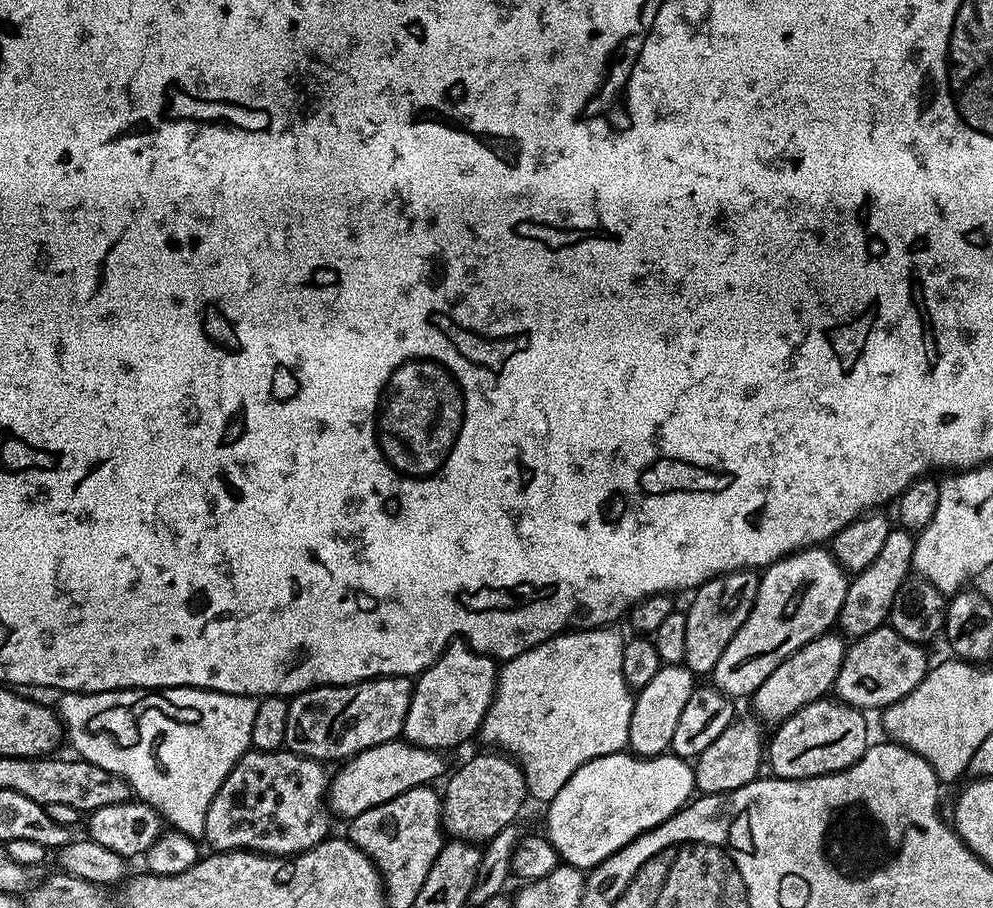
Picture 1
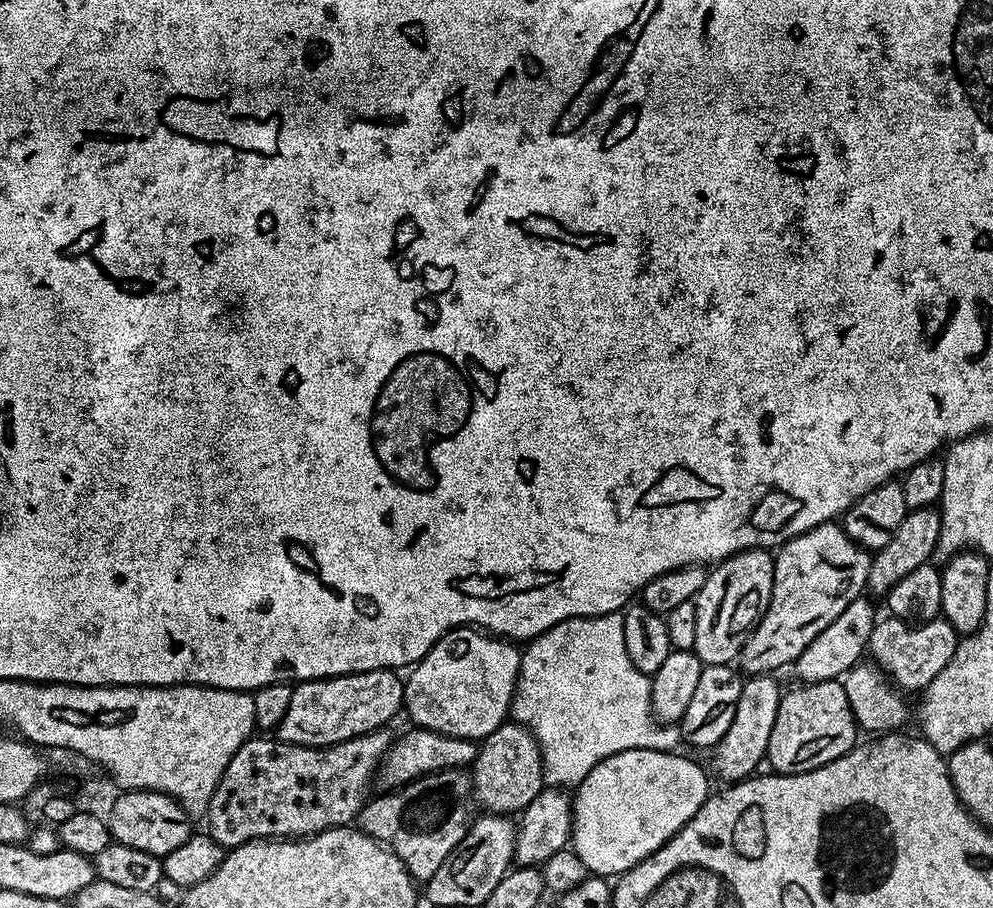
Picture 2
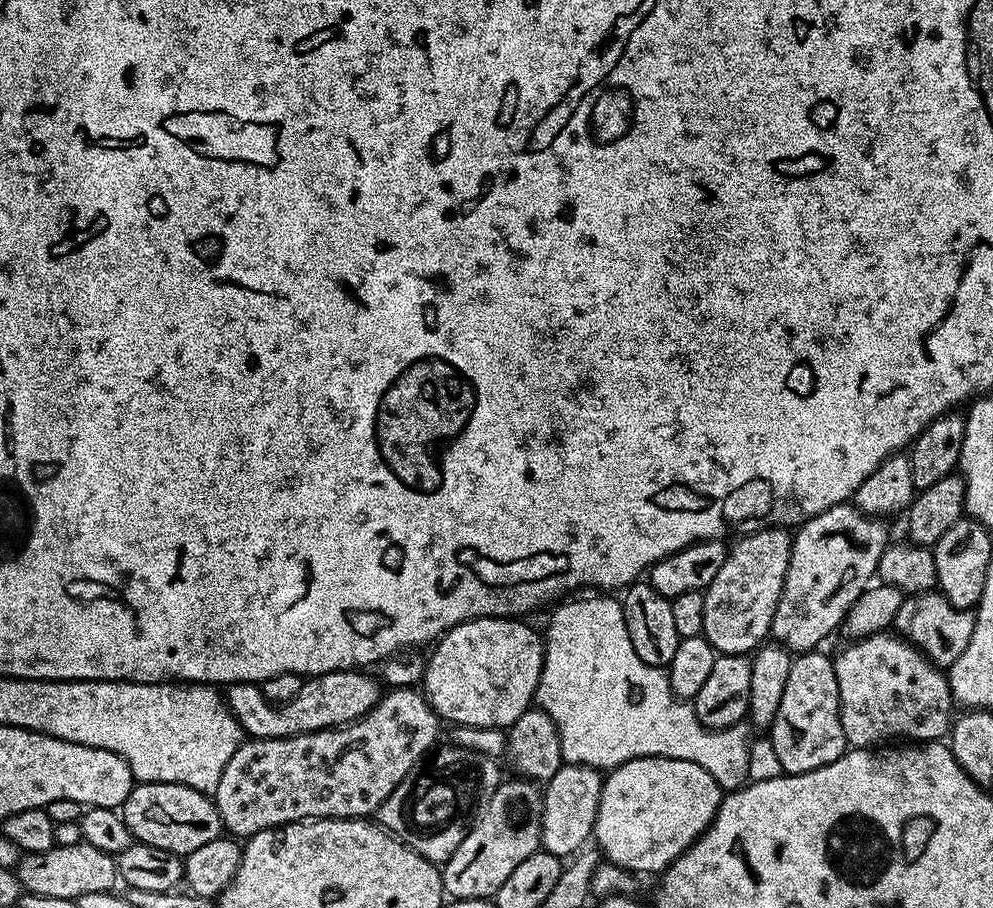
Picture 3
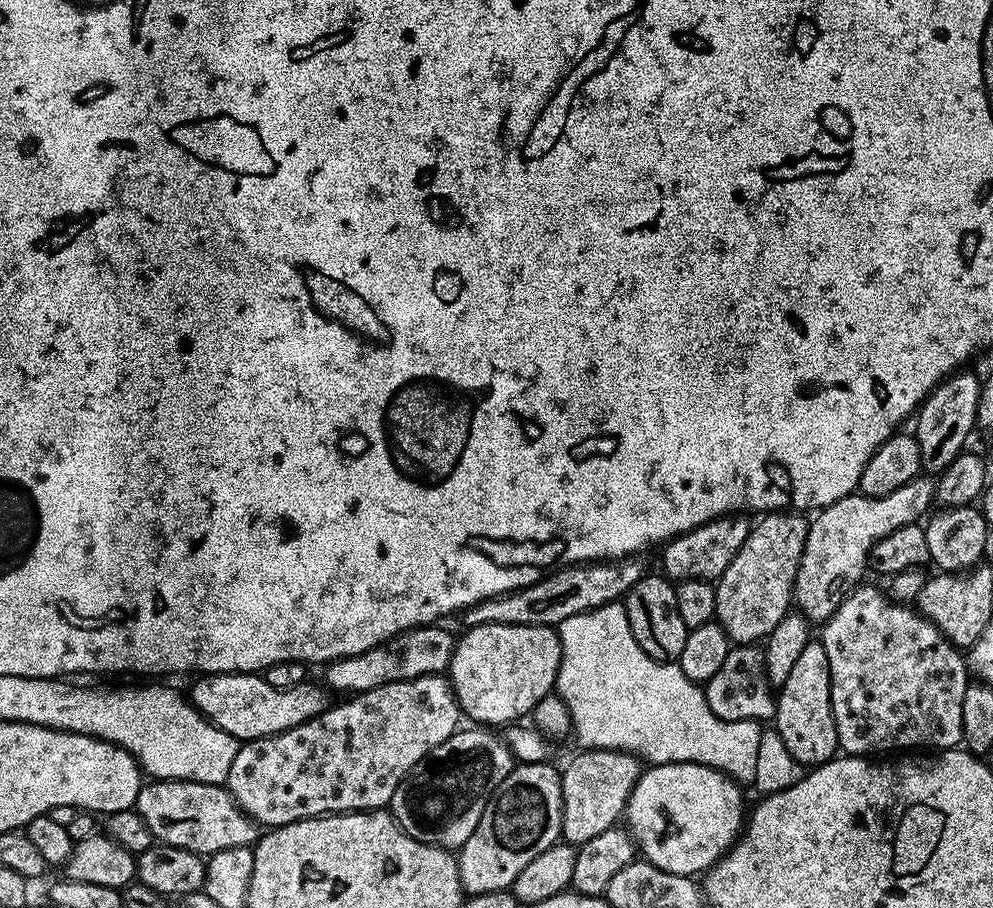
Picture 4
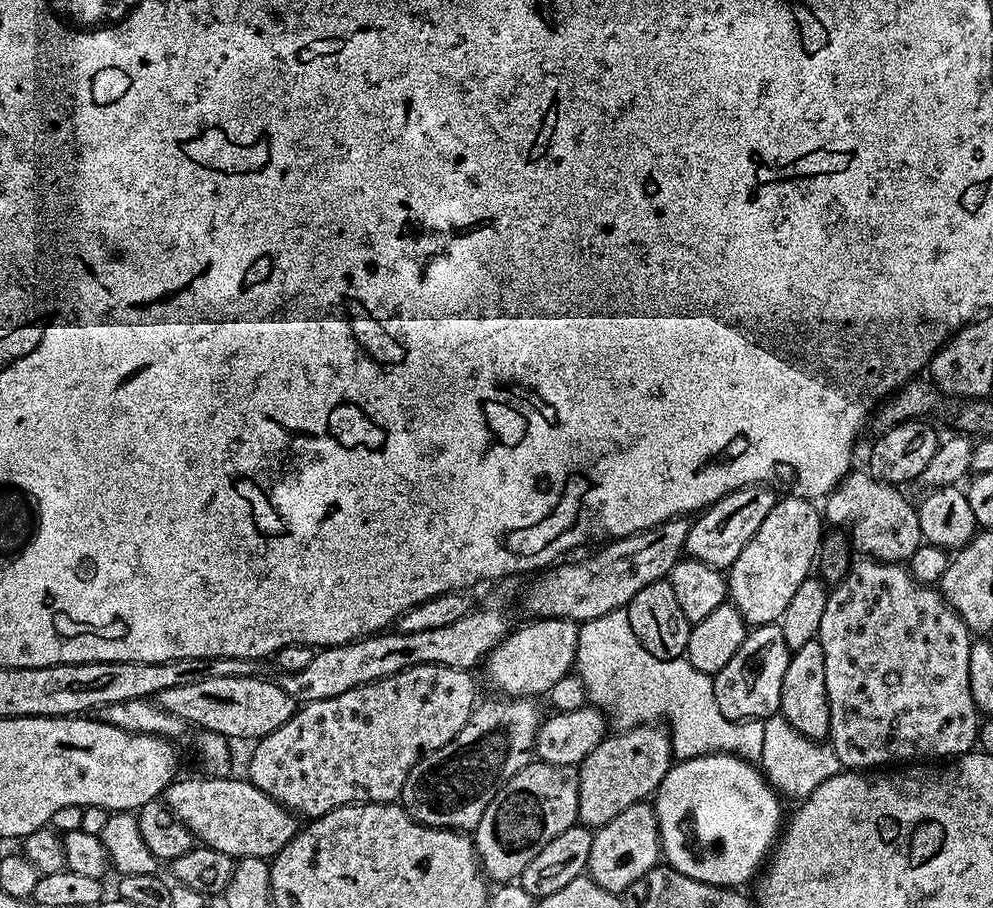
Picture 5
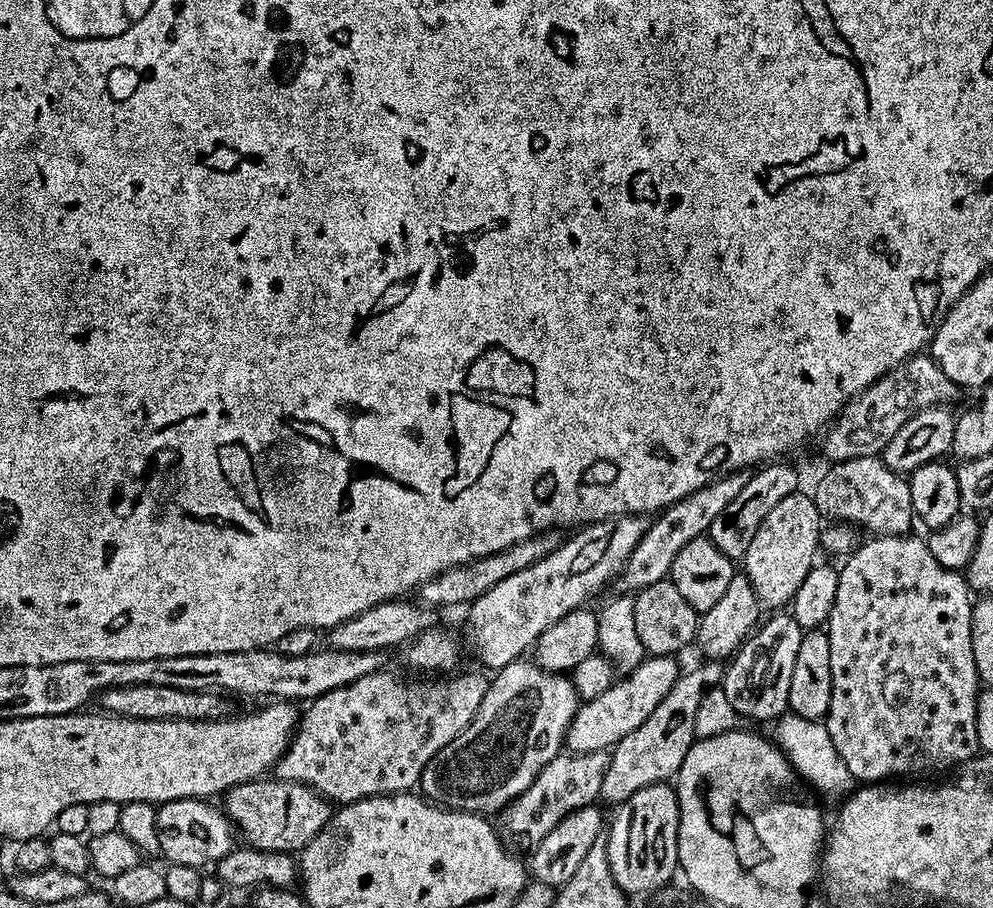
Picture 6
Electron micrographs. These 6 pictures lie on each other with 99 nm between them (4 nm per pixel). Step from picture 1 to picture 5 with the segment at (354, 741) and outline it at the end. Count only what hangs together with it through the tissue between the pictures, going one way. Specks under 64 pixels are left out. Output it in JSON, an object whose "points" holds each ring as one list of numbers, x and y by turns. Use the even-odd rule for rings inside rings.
{"points":[[259,674,251,676,223,676,206,678,202,682,190,682,186,686,173,686,154,697,162,710,174,714,185,725,197,724,197,729,222,734,229,741,249,740,255,742,266,734,278,730,296,712,298,701,290,698,279,683,263,680]]}

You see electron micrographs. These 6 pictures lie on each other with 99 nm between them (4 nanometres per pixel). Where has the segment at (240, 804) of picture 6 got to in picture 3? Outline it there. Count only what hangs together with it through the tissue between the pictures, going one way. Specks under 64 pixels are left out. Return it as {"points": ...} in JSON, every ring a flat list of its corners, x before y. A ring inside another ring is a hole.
{"points":[[137,783,122,806,122,815,133,841,170,850,181,858,198,850,198,846,206,846,206,842,221,839,224,832,215,799,181,784]]}

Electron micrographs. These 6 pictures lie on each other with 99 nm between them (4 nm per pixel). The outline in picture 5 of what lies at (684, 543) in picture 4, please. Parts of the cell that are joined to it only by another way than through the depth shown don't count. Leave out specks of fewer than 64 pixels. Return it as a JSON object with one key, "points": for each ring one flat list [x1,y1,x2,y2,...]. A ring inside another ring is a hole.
{"points":[[750,484,746,488,726,494,721,500,704,509,689,525,684,547,687,559,706,562,706,566,711,568,731,568,738,554,742,554,754,534,758,534,758,526,766,522,766,514,770,514,770,510,776,505,778,496,772,491,771,487,763,484]]}

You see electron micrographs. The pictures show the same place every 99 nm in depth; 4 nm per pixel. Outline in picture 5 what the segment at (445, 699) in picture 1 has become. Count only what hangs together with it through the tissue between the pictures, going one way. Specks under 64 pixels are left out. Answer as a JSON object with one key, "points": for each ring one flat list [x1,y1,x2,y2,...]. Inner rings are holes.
{"points":[[538,620,525,628,511,631,486,657,488,680,496,688,501,688,508,698,543,697,558,682,558,678,569,675,576,663,578,634,575,620]]}

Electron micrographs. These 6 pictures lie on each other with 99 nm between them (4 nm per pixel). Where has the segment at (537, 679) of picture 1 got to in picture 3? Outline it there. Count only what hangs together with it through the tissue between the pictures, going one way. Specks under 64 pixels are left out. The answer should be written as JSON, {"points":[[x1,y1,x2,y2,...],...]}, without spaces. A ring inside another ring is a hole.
{"points":[[592,594,589,600,572,600,561,603,544,638,544,669,538,678,535,703,558,726,562,742,562,758,566,764,585,764,597,770,611,770,647,756,661,756,682,762,694,762,718,782,722,790,743,788,752,782,766,782,781,775,778,754,774,754,771,739,752,740,748,737,747,723,730,728,708,728,698,718,695,707,672,693,668,673,655,668,634,651,634,642,626,630,624,610,619,599,611,600,608,594]]}

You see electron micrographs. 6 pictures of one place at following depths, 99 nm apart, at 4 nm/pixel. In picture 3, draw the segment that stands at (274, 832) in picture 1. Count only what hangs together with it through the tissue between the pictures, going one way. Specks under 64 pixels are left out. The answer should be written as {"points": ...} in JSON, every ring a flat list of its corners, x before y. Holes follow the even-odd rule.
{"points":[[409,686,385,691,379,704,374,705,361,720,352,720,349,724,286,738,245,739,234,758,226,762,226,770,222,770,222,778,218,778,214,793,224,832,232,838,247,838,267,828,283,828,285,824,299,824,306,820,371,817,382,802,390,798,402,778,421,763,425,754,433,751,440,727,442,721,429,706,423,691]]}

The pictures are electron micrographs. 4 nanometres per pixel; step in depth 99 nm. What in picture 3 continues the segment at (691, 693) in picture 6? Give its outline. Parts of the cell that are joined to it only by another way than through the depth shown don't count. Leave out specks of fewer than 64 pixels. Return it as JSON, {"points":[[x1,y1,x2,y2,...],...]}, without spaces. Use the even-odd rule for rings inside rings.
{"points":[[566,764,542,788,544,809,540,815,540,842,543,851,561,858,571,857,593,839,604,776,585,764]]}

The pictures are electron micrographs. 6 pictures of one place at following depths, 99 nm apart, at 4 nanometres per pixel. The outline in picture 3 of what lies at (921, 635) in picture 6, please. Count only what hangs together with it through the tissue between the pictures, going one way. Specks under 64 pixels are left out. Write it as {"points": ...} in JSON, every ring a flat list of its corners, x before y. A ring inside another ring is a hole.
{"points":[[887,631,853,640,847,646,835,653,834,663,842,730,852,748,872,748,885,742,940,742,949,735,954,701,947,675,920,649]]}

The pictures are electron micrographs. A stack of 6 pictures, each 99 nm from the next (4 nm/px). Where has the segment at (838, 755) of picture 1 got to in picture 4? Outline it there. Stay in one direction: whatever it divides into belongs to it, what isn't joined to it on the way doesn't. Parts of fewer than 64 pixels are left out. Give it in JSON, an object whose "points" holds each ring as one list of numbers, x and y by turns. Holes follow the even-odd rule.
{"points":[[809,642,802,650,802,655,794,661,786,682,778,689,774,727,786,750,790,750,801,766,824,764,837,755,838,730,834,726,830,698,830,662,823,644]]}

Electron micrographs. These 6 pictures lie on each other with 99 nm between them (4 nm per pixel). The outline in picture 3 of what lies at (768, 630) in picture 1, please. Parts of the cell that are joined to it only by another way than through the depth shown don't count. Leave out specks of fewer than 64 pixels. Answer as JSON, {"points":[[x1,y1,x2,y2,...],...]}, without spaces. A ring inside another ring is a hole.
{"points":[[845,502,804,521,795,529,792,536,790,566,786,570,786,582,778,598,778,606,772,619,771,639,793,654,811,652,819,649,820,644,832,631,839,629,844,616,854,606,854,602,873,583,876,567,884,549,890,543,888,532,879,519,866,516,851,503]]}

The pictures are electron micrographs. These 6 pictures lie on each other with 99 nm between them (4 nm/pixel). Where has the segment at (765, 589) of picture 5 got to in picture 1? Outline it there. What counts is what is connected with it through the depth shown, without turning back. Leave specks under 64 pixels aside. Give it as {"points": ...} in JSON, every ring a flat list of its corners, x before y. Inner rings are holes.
{"points":[[752,570,727,572,724,576,716,576,695,589,692,605,686,608,686,658,683,665,697,677,707,677,714,670,718,658,722,658,722,650,730,646,730,638,738,634,742,622,750,614,756,601,760,576]]}

